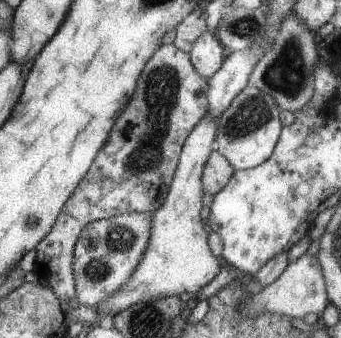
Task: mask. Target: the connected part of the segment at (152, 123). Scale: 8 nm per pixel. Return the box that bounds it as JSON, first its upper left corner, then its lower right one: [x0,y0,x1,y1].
[35,44,209,304]

